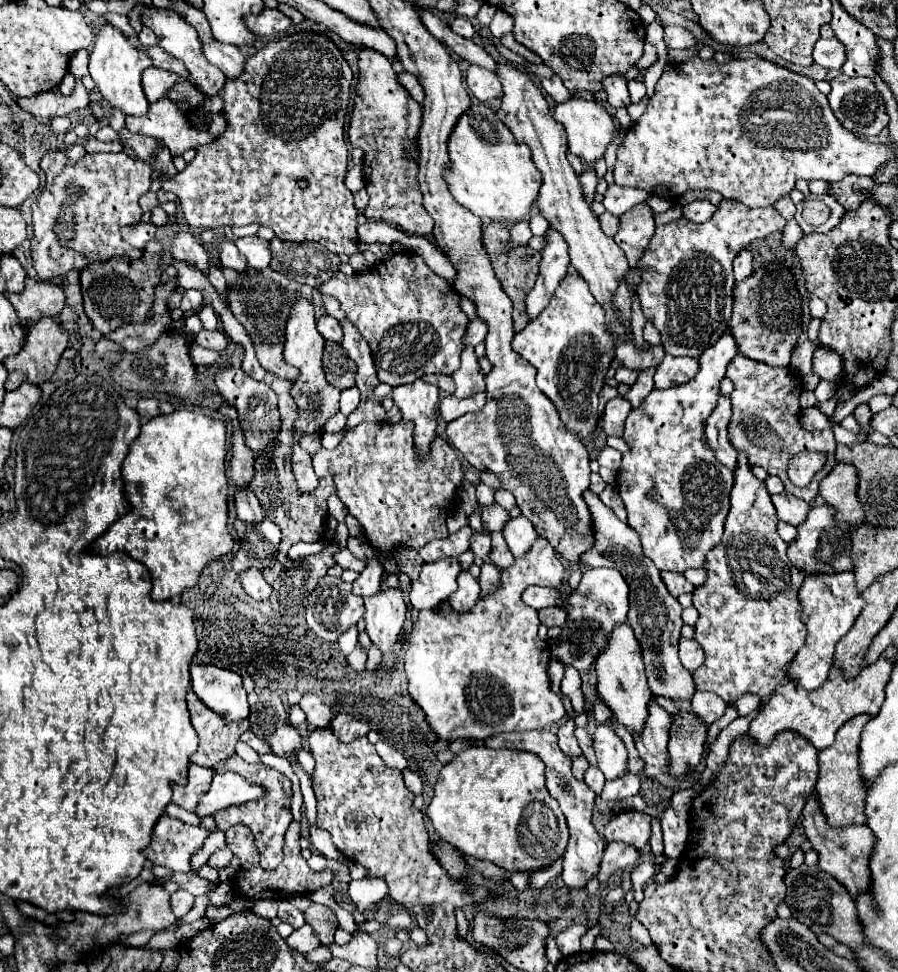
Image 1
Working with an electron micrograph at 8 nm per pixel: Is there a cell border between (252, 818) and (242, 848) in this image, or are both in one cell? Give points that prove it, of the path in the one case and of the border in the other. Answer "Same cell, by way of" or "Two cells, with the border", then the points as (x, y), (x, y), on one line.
Two cells, with the border (249, 830), (252, 834), (252, 843), (254, 843), (259, 853), (261, 868), (266, 871), (273, 871), (282, 862), (285, 832), (294, 820)

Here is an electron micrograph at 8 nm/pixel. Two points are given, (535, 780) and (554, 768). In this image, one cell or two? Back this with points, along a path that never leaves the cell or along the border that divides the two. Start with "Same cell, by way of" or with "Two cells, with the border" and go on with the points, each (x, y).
Two cells, with the border (492, 748), (529, 751), (536, 754), (543, 761), (545, 765), (545, 788), (558, 802), (561, 812), (565, 815), (567, 825)

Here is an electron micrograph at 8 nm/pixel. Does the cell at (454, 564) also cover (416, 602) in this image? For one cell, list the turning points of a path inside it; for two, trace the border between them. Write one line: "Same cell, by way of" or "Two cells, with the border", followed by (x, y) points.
Same cell, by way of (435, 596)

